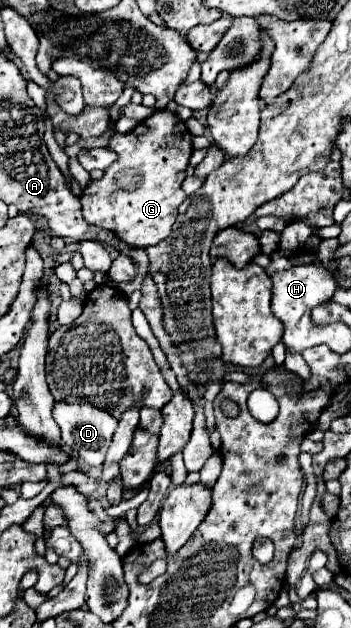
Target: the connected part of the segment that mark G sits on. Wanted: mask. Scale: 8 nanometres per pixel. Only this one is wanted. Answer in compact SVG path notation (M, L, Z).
M156 111L144 123L140 123L134 131L126 135L114 133L110 149L116 151L120 159L104 171L102 179L92 180L84 189L84 193L80 195L84 219L92 225L116 233L122 241L134 247L150 247L160 243L162 239L170 235L172 225L178 217L178 207L186 199L186 193L180 187L180 183L186 177L188 159L192 153L192 137L186 125L176 117L176 113Z

